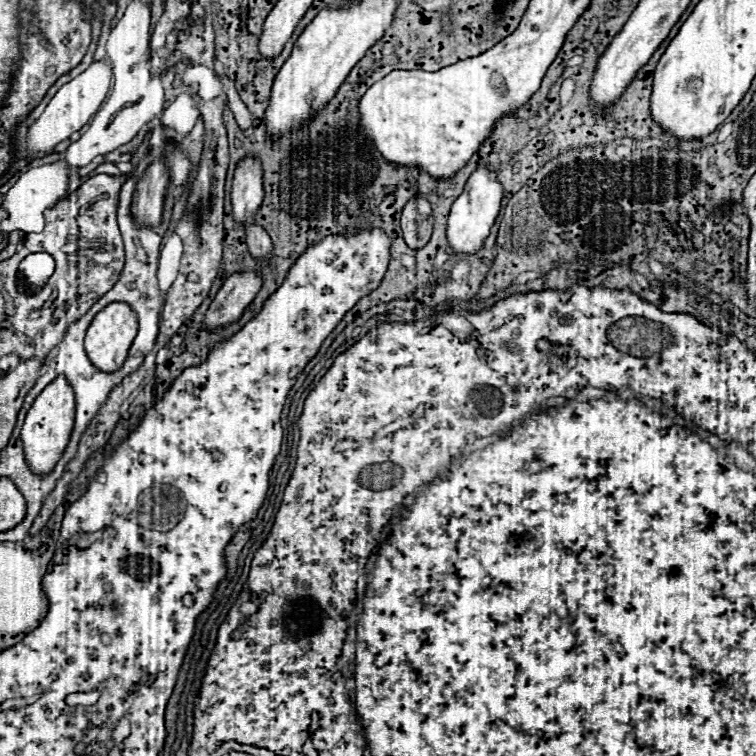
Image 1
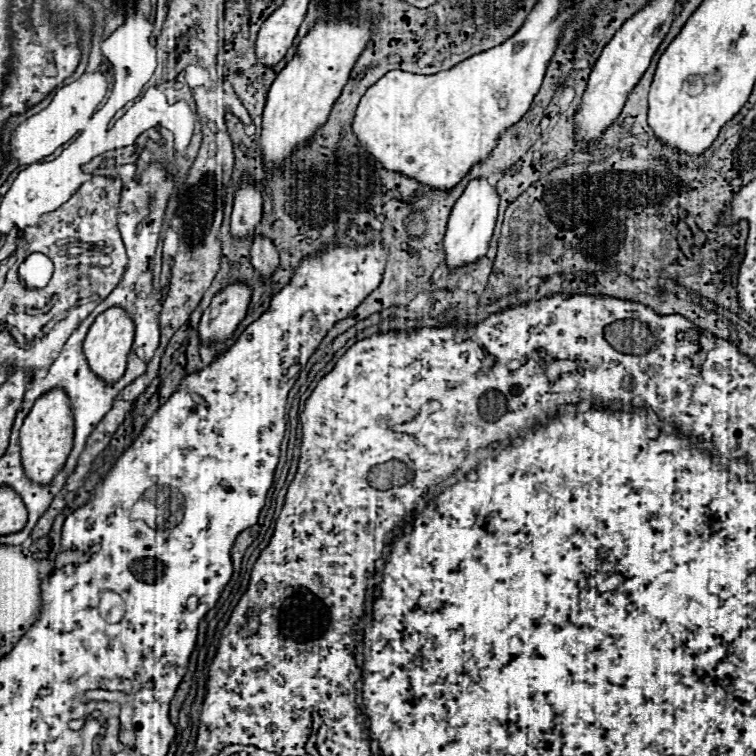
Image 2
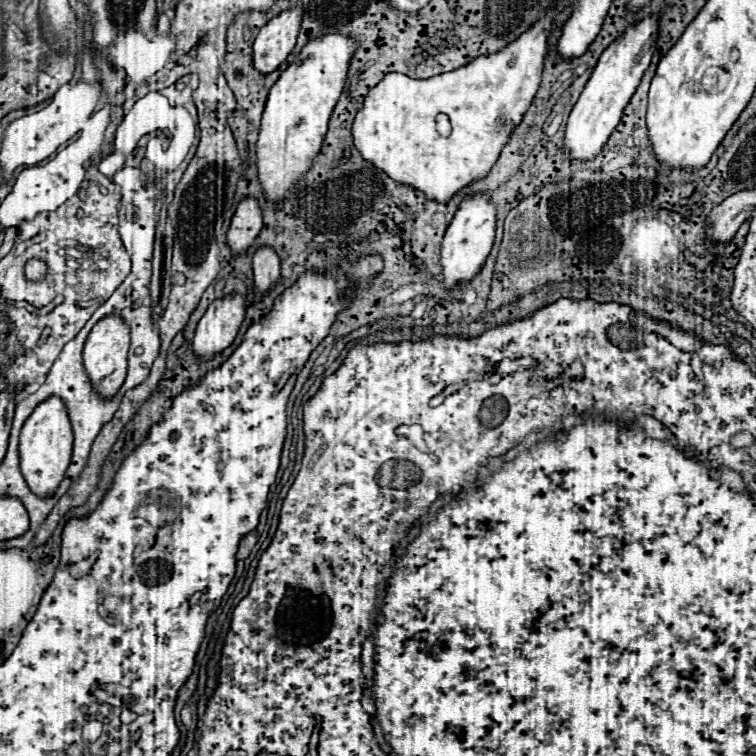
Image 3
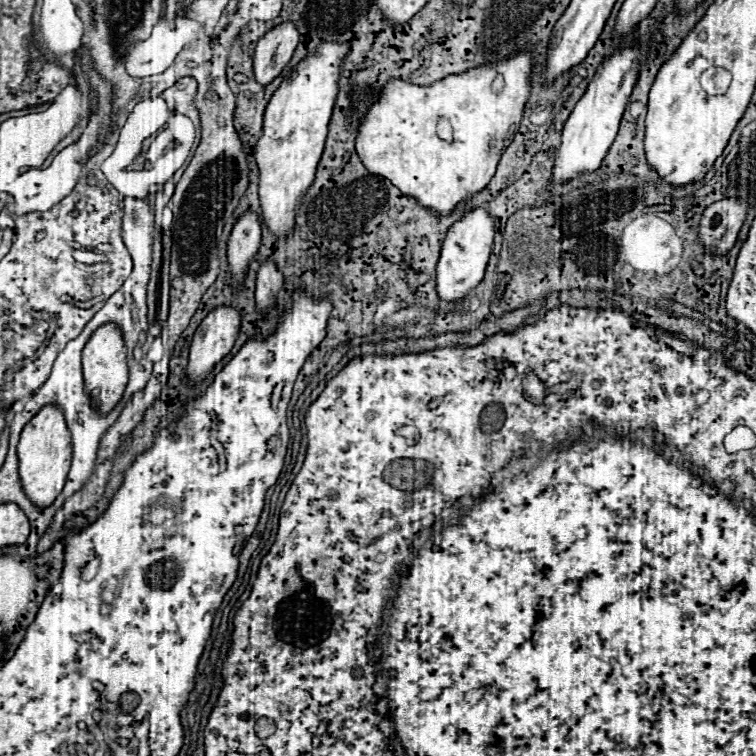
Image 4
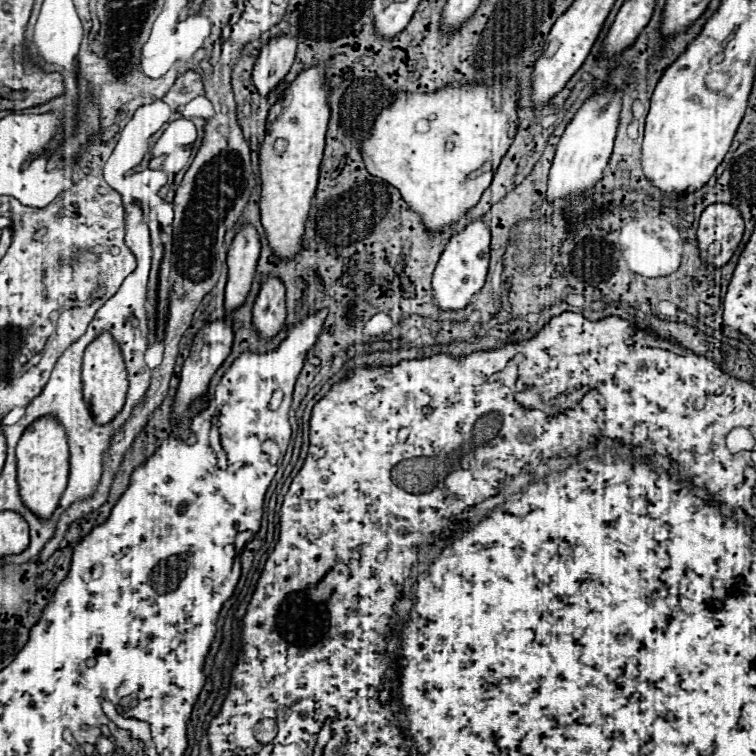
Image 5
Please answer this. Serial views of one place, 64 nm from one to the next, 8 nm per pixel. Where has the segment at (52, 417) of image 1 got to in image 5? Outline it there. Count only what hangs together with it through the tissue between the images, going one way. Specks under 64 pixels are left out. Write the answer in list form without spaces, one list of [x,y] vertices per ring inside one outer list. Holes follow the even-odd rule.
[[[40,418],[32,422],[16,446],[16,456],[20,498],[30,512],[48,520],[58,508],[58,502],[68,484],[68,444],[64,428],[54,418]]]

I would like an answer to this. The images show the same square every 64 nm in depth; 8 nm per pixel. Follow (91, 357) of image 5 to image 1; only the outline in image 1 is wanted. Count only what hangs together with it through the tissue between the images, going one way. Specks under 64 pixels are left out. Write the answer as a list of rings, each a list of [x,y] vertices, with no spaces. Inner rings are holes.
[[[124,302],[108,304],[104,310],[100,310],[94,316],[94,320],[86,332],[84,348],[86,348],[90,362],[102,372],[116,372],[118,368],[122,368],[124,360],[128,358],[128,350],[130,350],[130,344],[132,344],[136,332],[138,332],[138,322],[136,322],[136,314],[130,310],[130,306]]]

